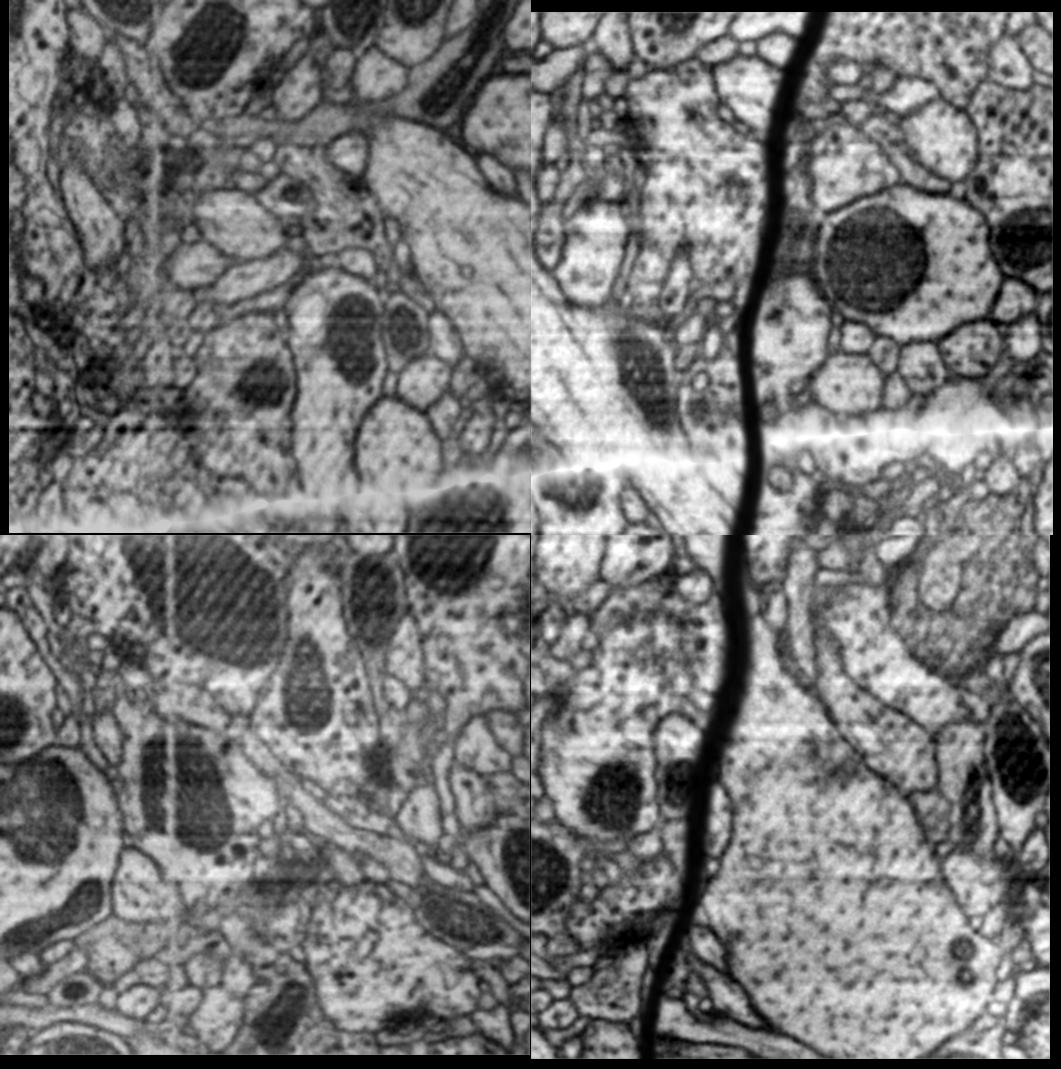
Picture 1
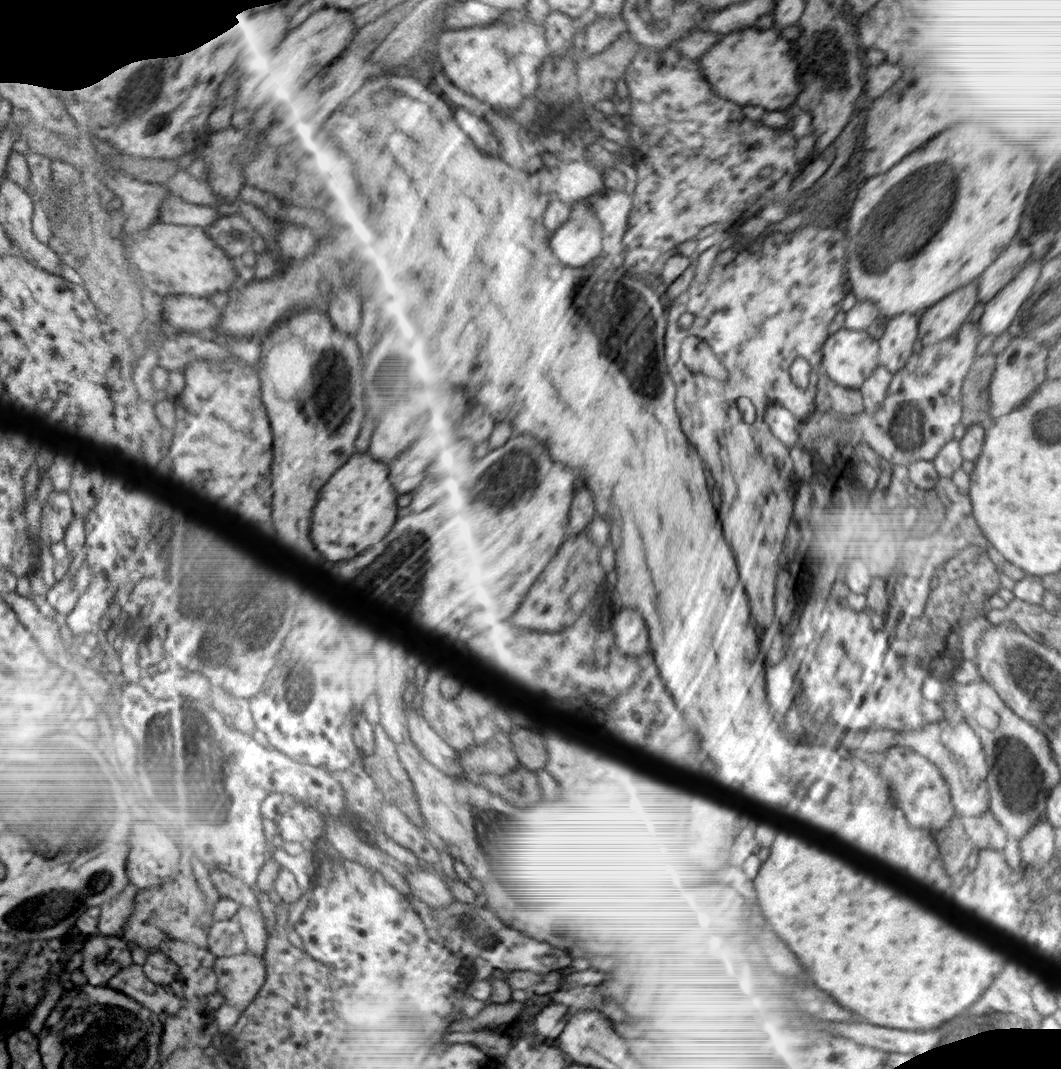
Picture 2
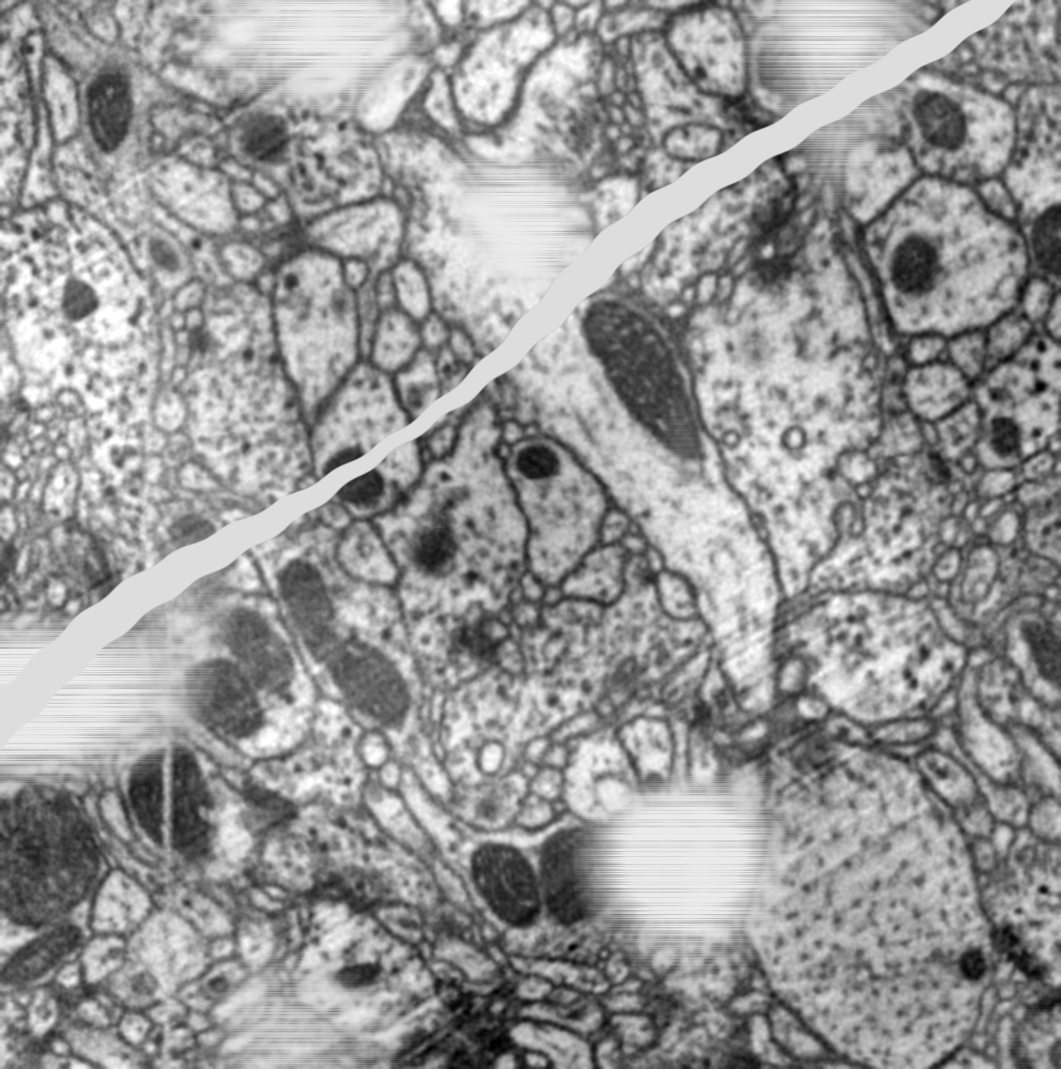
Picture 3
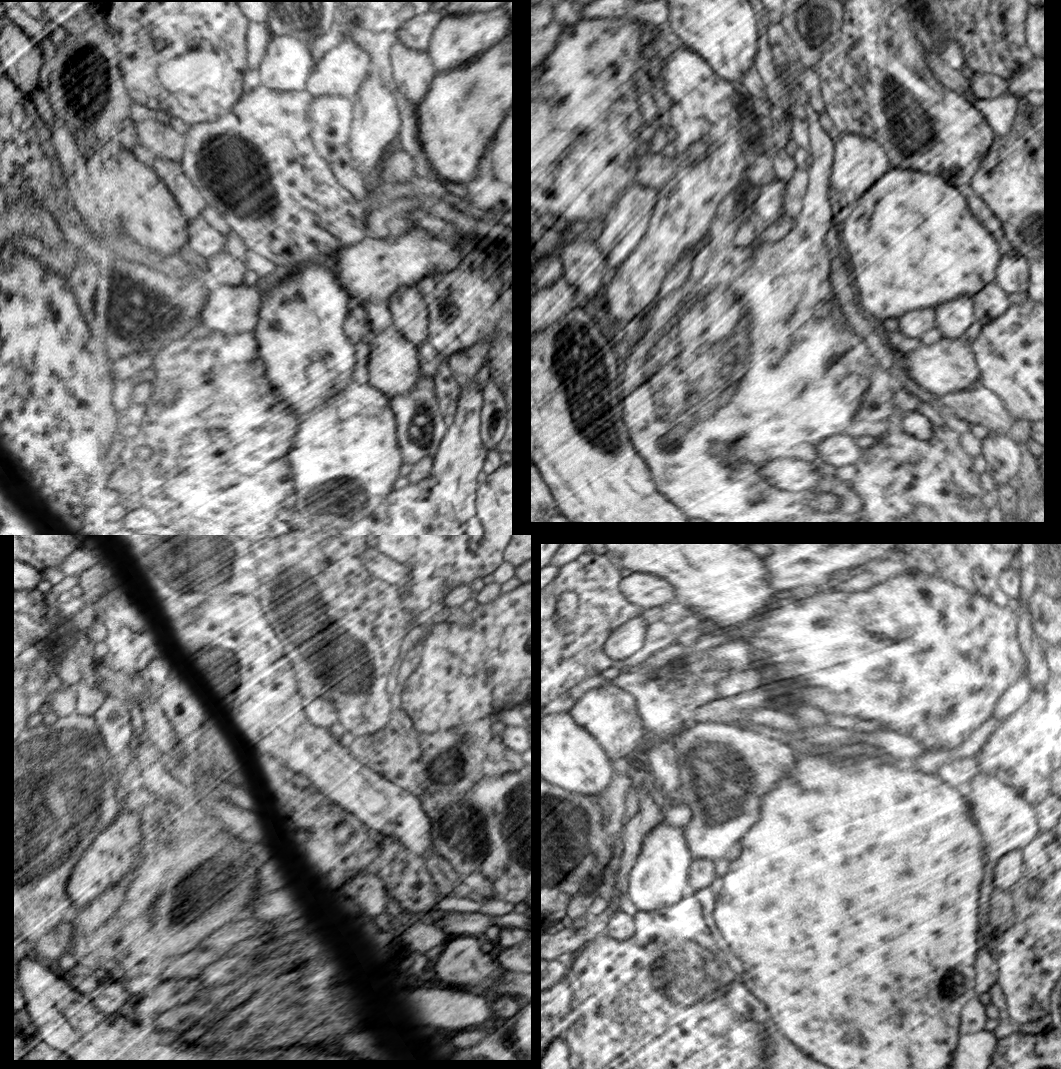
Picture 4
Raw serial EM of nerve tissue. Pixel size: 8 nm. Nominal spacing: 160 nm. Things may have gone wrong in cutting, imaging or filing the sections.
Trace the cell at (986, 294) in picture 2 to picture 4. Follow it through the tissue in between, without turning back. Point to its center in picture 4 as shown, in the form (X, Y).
(1013, 275)

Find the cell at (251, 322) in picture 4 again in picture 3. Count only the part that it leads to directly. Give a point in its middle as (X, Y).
(245, 261)

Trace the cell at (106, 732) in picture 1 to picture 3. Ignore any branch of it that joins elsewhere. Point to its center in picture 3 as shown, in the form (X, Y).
(111, 808)

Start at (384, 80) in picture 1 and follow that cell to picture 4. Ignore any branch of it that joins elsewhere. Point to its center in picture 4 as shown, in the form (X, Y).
(272, 181)

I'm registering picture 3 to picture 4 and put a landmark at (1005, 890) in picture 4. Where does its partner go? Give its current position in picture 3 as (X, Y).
(999, 861)

